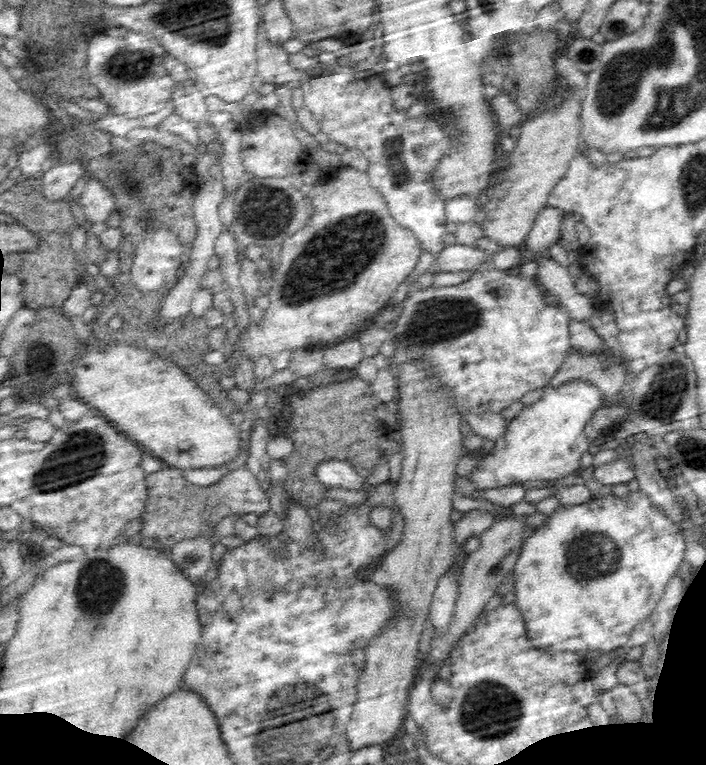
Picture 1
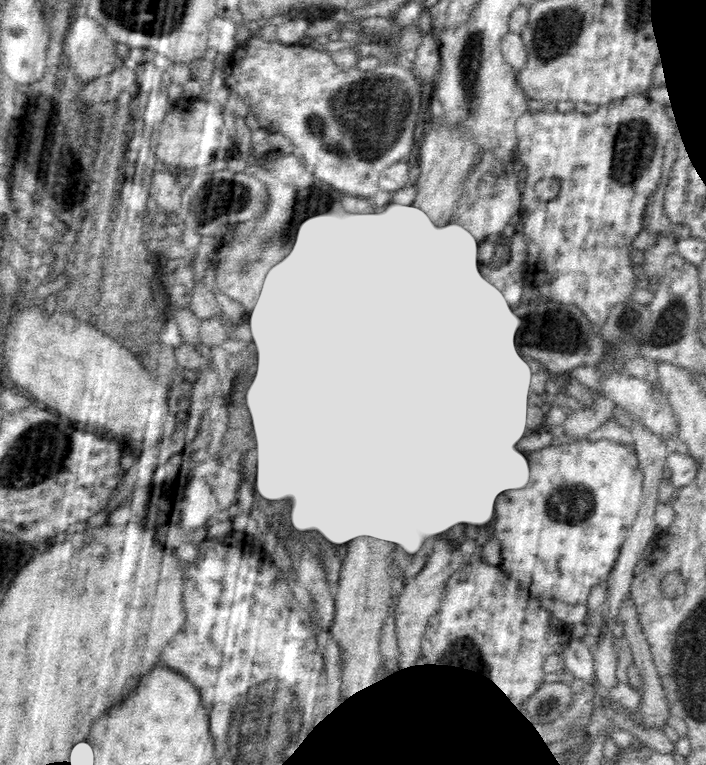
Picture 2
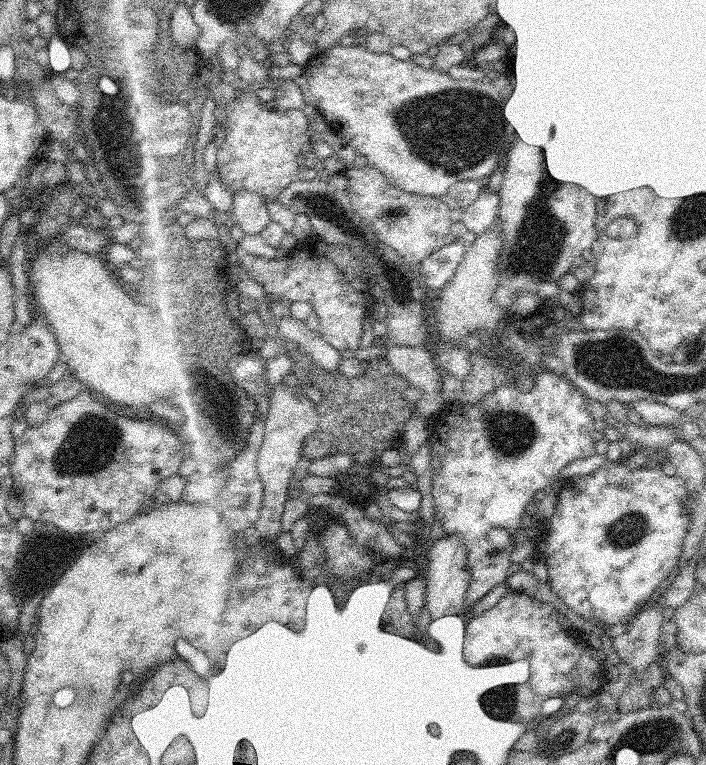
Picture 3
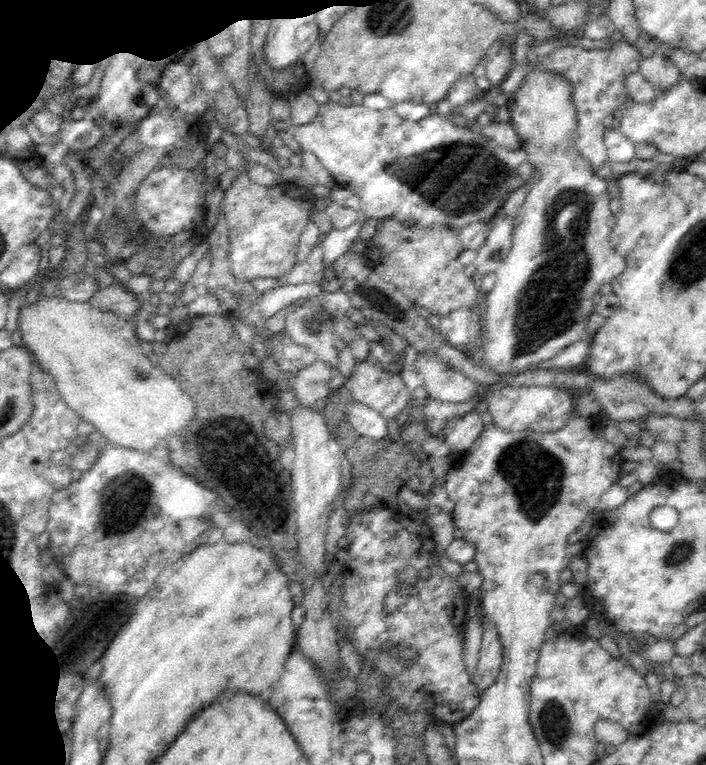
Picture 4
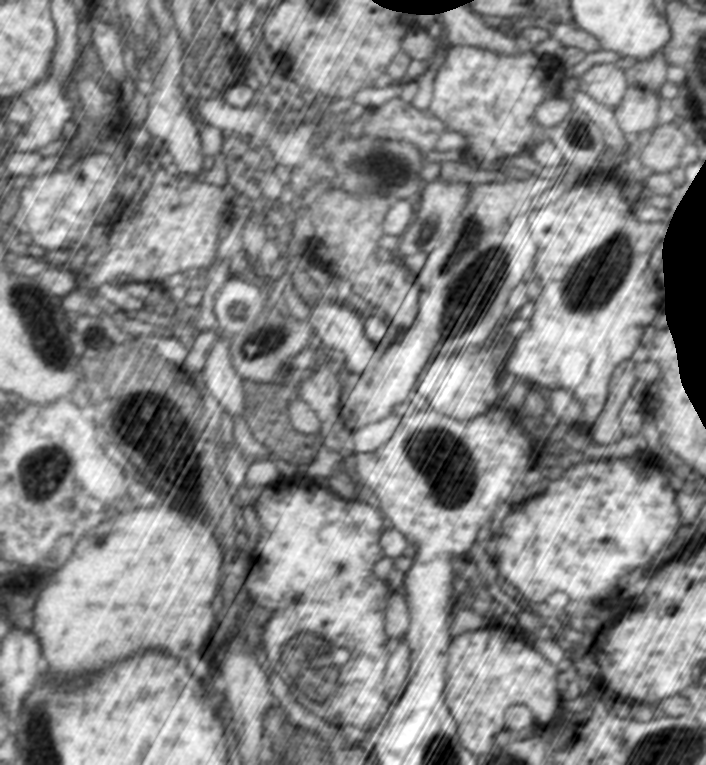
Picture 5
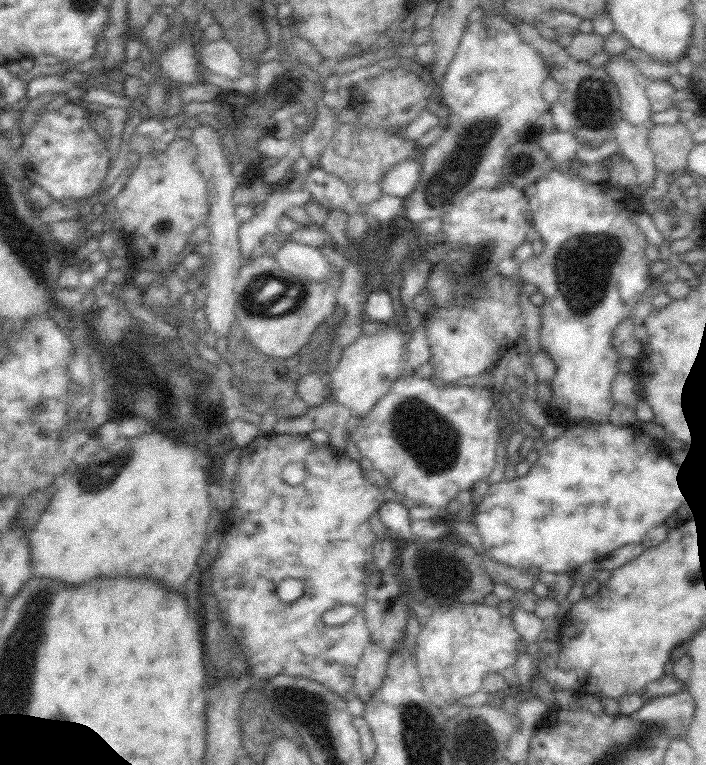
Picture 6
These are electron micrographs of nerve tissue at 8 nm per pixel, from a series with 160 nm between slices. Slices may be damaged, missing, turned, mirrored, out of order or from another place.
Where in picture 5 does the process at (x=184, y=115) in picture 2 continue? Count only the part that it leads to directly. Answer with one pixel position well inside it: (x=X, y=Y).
(x=178, y=226)

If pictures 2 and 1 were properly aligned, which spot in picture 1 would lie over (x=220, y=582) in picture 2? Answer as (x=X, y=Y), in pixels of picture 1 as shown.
(x=251, y=592)

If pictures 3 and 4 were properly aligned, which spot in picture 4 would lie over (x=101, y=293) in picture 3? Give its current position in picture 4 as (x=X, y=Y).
(x=120, y=365)

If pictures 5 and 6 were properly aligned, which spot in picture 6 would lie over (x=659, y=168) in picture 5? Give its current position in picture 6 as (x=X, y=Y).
(x=666, y=153)

